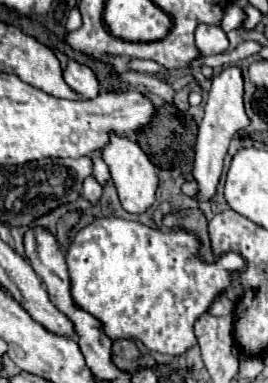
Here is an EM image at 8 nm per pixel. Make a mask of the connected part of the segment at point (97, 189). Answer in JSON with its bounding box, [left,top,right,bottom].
[82,174,102,202]

